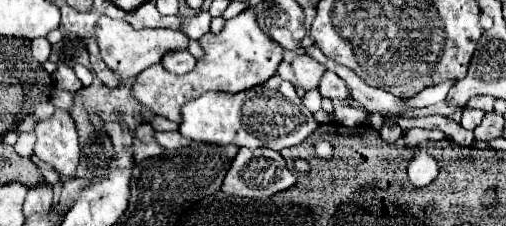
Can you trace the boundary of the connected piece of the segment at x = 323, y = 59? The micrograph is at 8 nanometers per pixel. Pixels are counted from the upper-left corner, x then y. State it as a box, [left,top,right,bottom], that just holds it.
[306,44,404,114]

